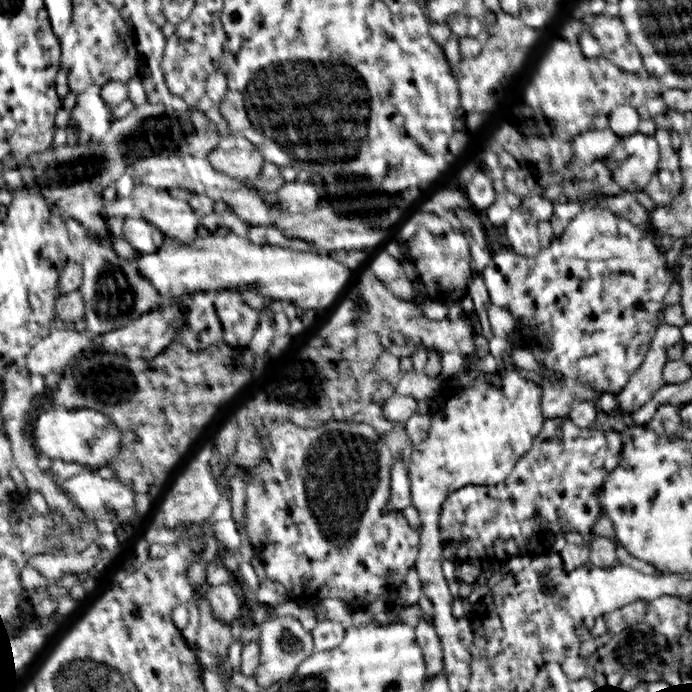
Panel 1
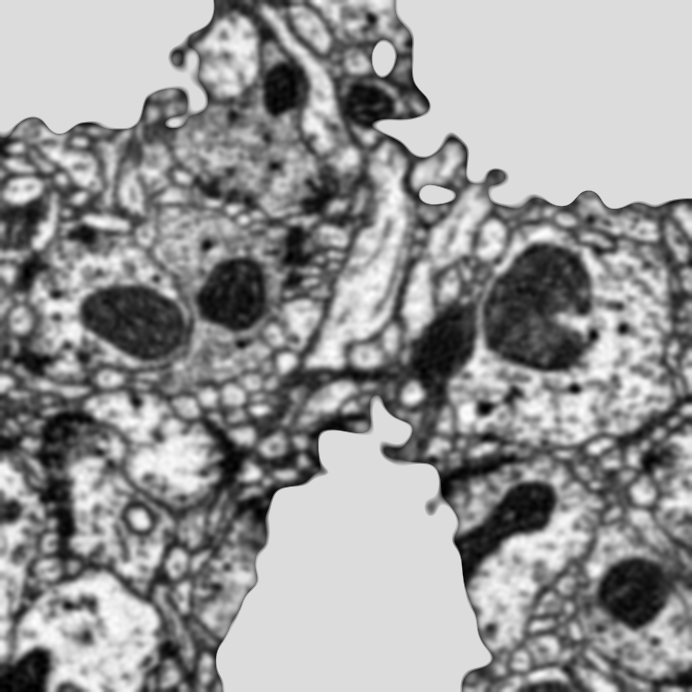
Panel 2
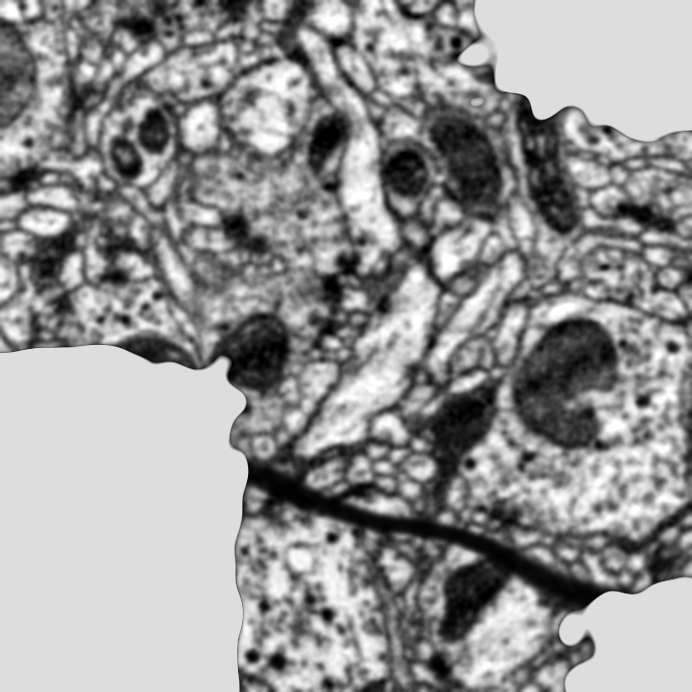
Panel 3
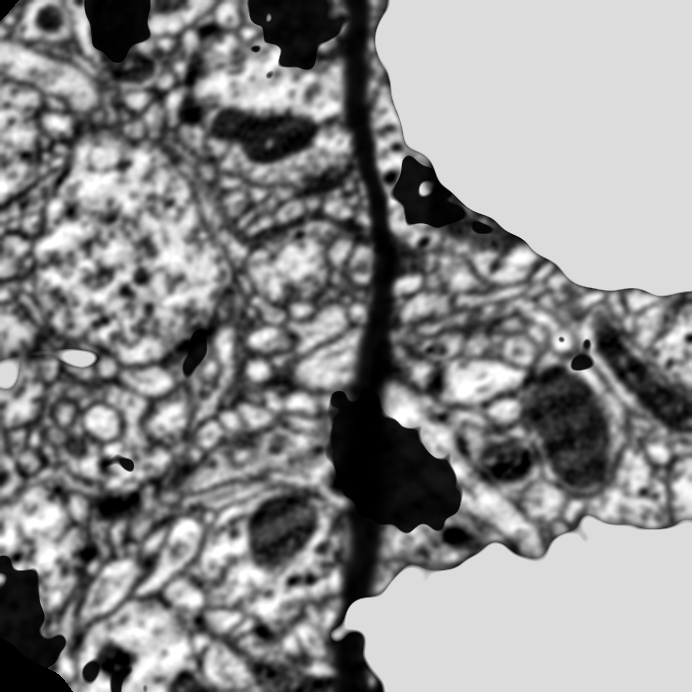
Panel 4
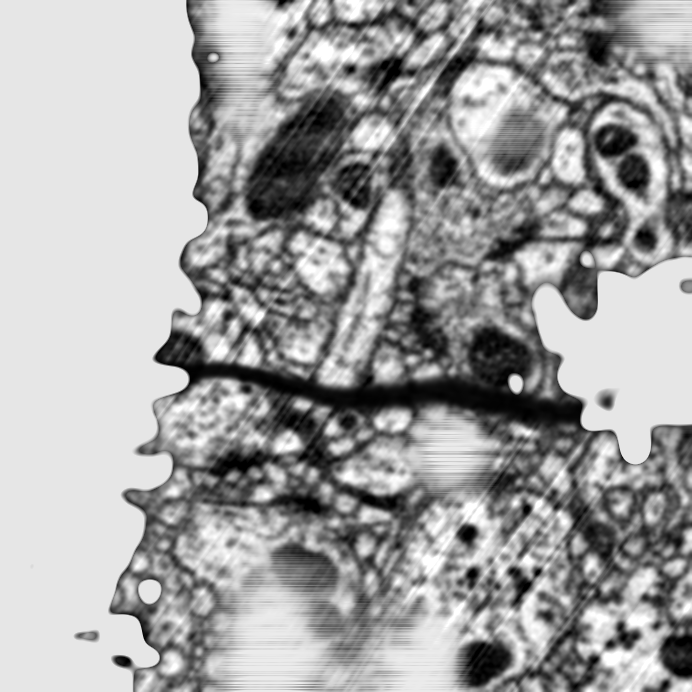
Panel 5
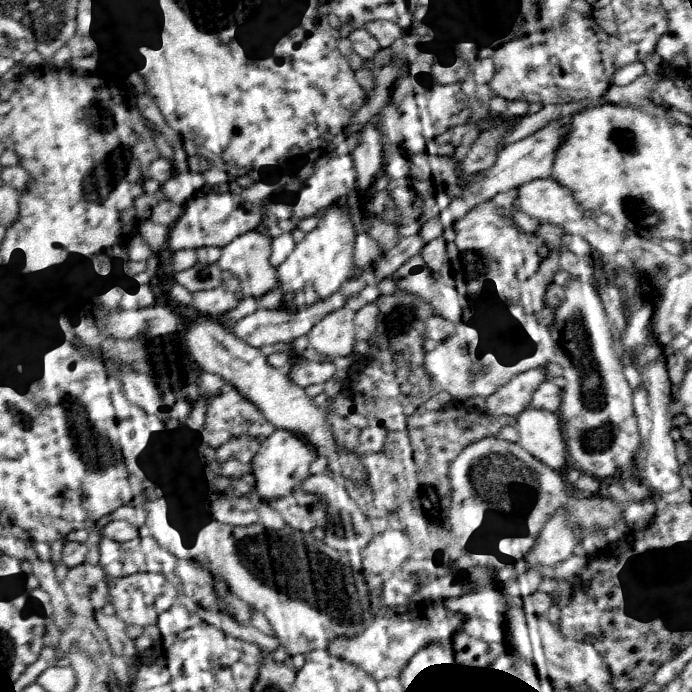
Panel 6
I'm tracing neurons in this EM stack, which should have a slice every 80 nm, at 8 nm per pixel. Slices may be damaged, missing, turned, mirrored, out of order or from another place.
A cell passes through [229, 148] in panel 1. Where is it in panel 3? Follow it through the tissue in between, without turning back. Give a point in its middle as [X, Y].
[506, 343]

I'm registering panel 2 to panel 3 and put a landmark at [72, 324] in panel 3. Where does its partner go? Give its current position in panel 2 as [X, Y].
[50, 282]

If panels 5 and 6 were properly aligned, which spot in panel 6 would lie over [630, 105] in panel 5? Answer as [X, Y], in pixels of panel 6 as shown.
[621, 467]

